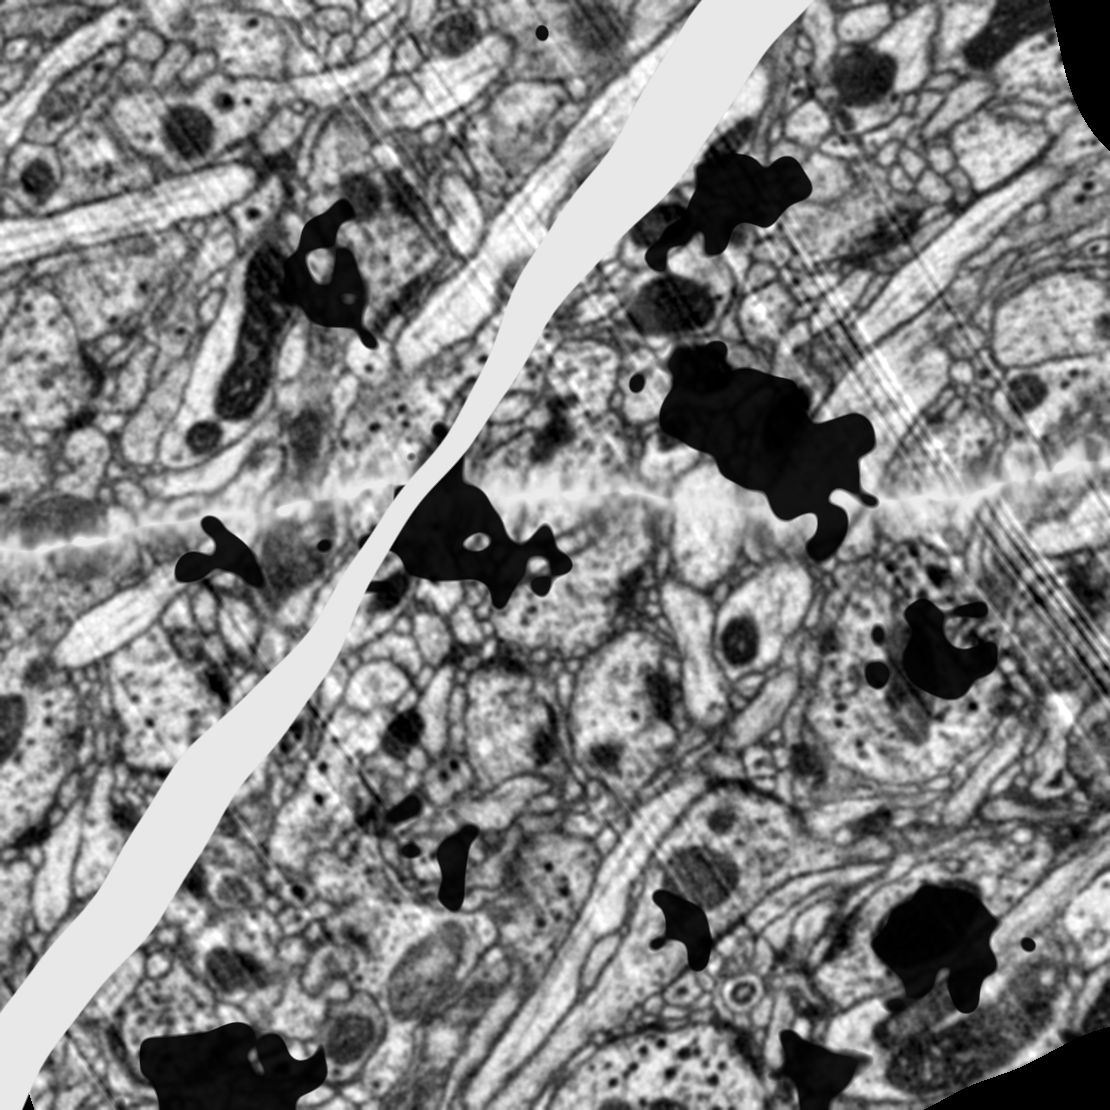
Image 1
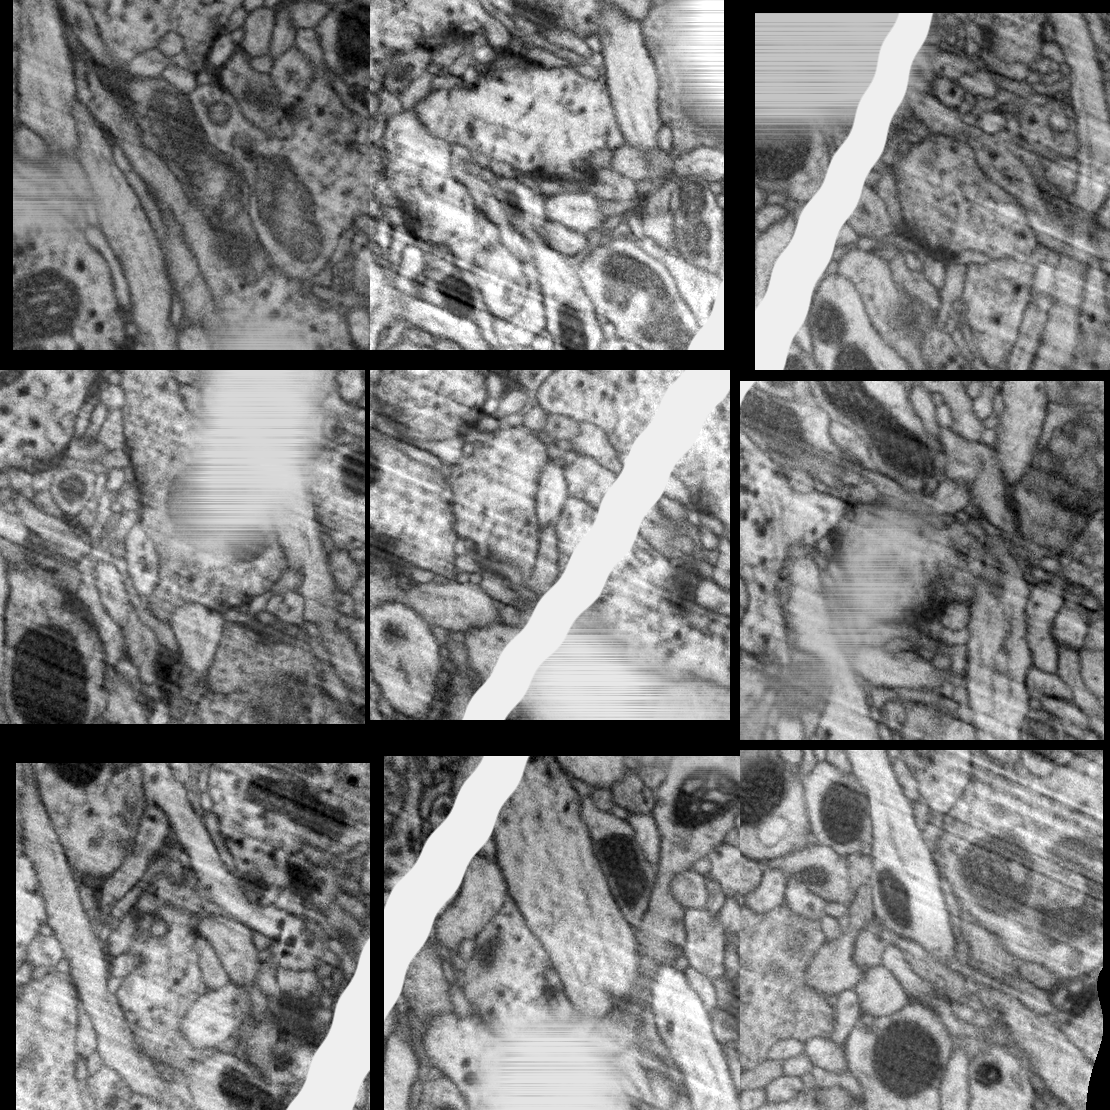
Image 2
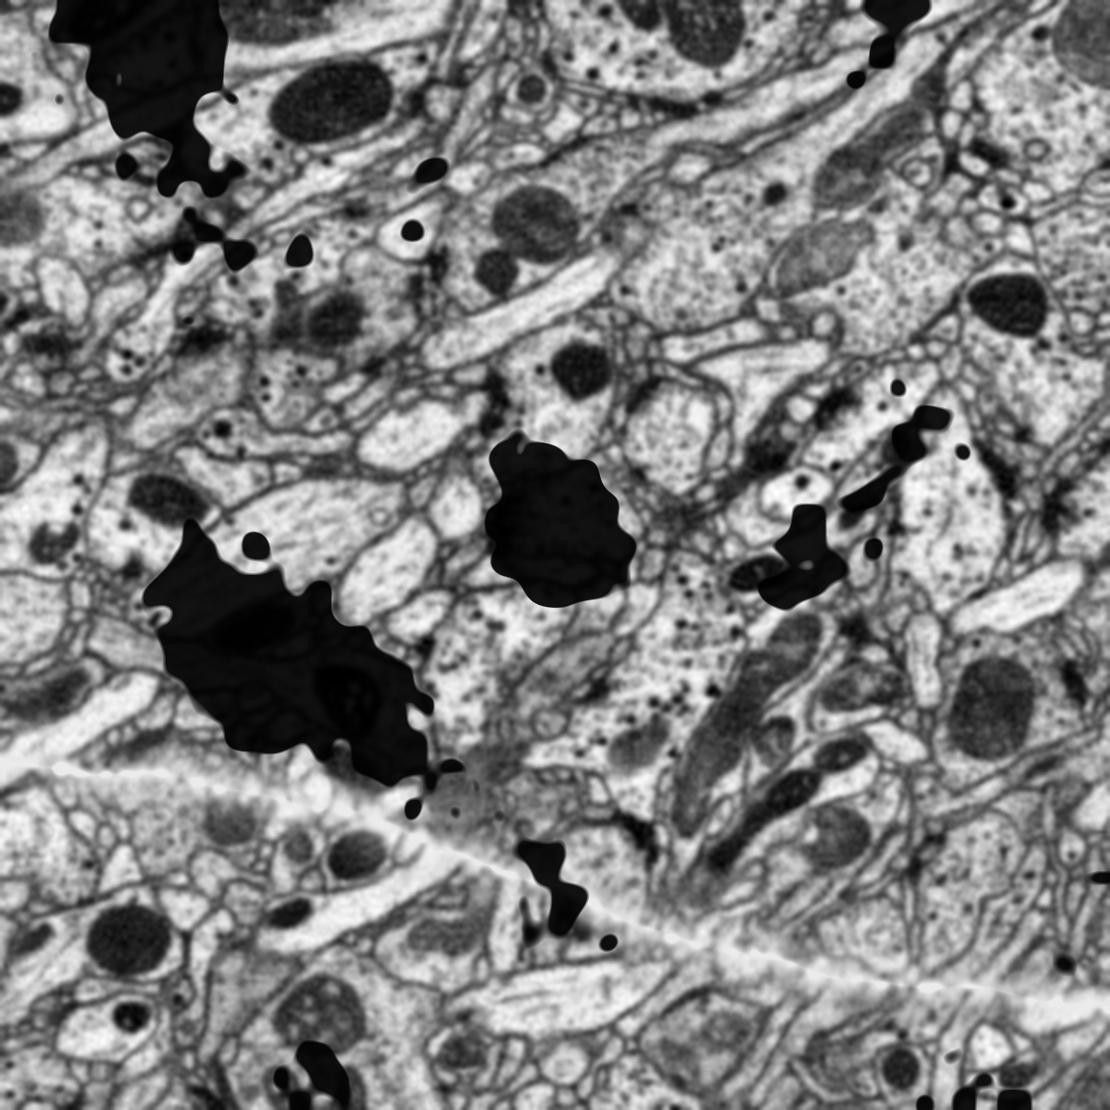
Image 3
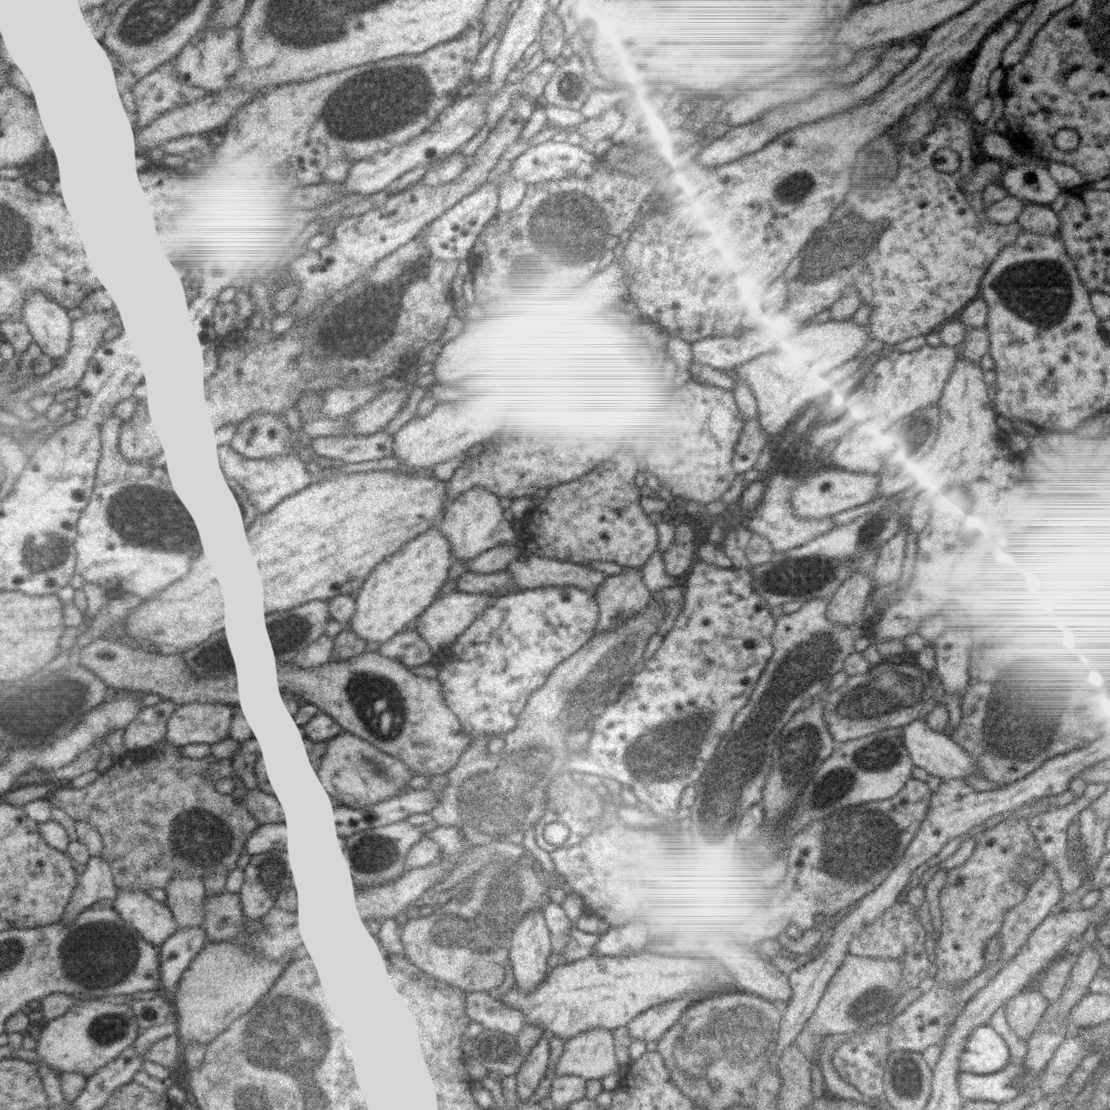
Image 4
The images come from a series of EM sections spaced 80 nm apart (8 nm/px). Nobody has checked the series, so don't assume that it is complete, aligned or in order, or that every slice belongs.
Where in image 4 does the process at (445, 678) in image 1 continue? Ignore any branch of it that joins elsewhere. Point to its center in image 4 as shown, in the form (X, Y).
(787, 382)

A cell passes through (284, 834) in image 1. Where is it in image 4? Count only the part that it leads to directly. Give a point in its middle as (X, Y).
(898, 385)

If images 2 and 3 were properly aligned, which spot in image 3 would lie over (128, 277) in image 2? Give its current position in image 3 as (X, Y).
(744, 101)

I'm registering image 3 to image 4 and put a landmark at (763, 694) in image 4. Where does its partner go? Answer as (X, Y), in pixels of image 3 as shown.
(737, 689)

